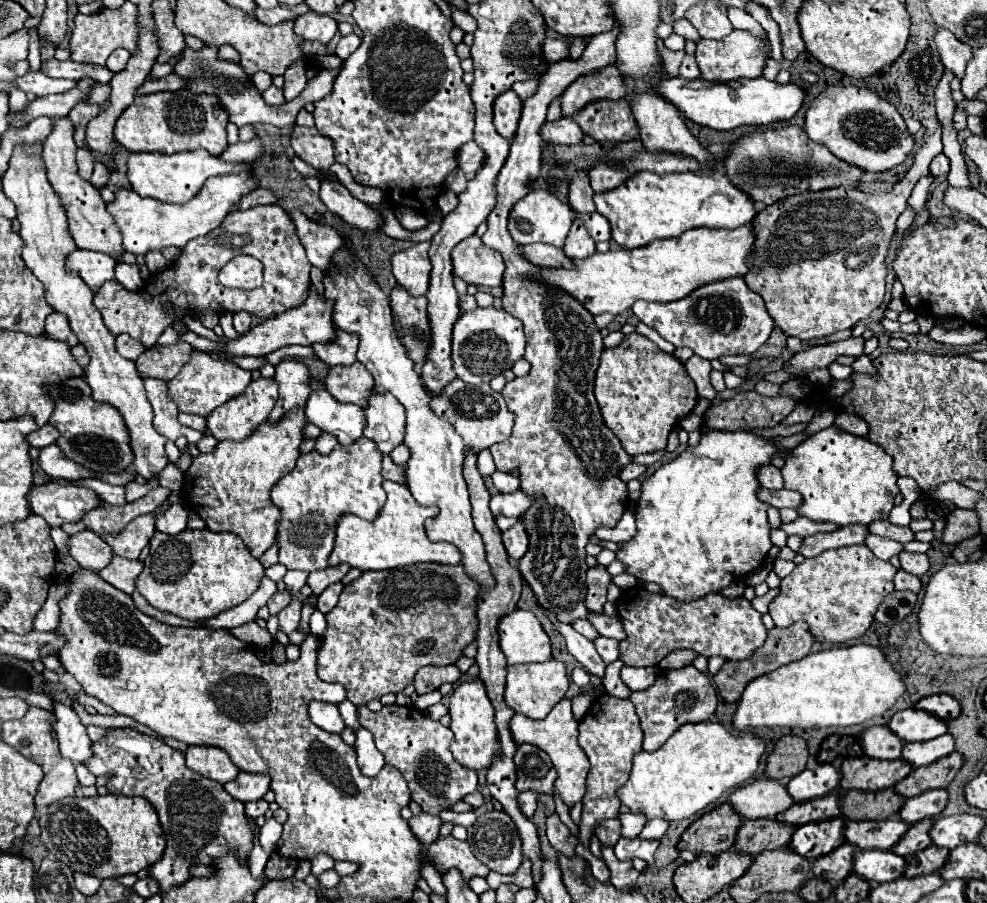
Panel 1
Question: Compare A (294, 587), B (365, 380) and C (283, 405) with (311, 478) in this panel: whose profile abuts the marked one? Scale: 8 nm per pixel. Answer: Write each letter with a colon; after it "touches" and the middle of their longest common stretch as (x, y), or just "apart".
A: touches (299, 570)
B: apart
C: apart

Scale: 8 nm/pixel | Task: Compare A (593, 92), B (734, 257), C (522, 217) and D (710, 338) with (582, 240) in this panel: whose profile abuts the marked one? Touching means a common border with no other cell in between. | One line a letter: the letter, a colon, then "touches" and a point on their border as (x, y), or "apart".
A: apart
B: touches (585, 257)
C: touches (568, 232)
D: apart

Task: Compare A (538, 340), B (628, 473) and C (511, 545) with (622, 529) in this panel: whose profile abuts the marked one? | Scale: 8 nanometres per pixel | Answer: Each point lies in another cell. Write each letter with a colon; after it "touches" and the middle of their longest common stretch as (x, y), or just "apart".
A: touches (615, 525)
B: apart
C: apart

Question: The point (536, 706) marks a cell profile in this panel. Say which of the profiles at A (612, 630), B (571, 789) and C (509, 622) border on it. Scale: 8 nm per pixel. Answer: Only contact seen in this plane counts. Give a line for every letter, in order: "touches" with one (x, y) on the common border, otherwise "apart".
A: apart
B: touches (538, 719)
C: touches (529, 662)

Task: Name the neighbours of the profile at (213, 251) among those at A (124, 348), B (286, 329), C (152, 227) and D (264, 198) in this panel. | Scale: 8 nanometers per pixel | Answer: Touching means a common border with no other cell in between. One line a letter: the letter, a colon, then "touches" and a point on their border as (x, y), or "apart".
A: touches (132, 338)
B: touches (291, 308)
C: touches (211, 231)
D: touches (255, 206)

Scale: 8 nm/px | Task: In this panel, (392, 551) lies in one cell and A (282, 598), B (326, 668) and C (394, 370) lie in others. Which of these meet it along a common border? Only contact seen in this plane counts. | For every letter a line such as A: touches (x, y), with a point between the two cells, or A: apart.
A: apart
B: touches (413, 564)
C: touches (432, 519)

